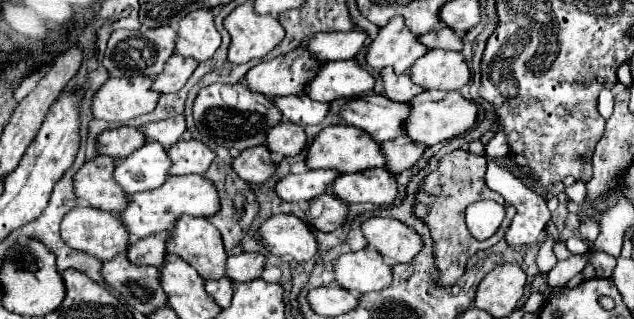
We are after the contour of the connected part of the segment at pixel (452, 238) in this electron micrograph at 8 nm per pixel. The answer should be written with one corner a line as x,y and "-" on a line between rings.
455,149
439,159
439,167
431,171
425,179
419,183
419,193
415,197
415,215
427,225
433,237
433,257
435,257
435,269
439,273
437,287
449,287
457,283
457,279
465,273
467,259
475,255
477,251
493,247
497,241
503,239
503,231
495,231
489,239
477,241
467,225
465,225
465,209
471,203
477,203
483,199
491,199
497,203
505,203
503,197
492,191
485,183
485,157
469,153
465,149

